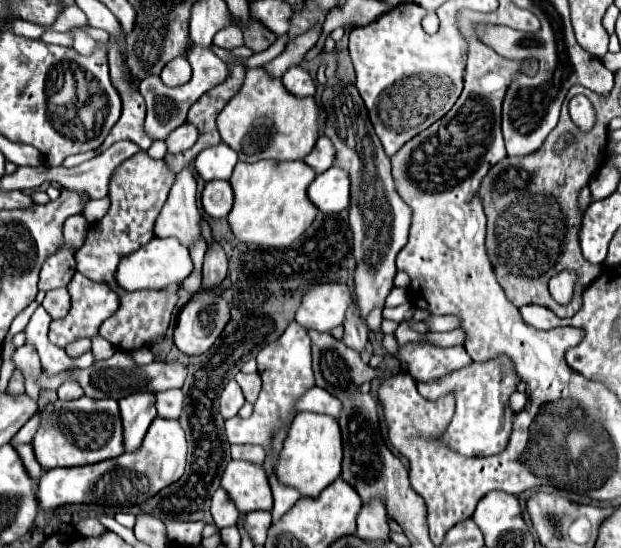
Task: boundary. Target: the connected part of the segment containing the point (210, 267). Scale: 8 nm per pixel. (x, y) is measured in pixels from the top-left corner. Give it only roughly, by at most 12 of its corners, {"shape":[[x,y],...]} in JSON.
{"shape":[[213,244],[205,252],[203,290],[227,276],[227,254]]}

